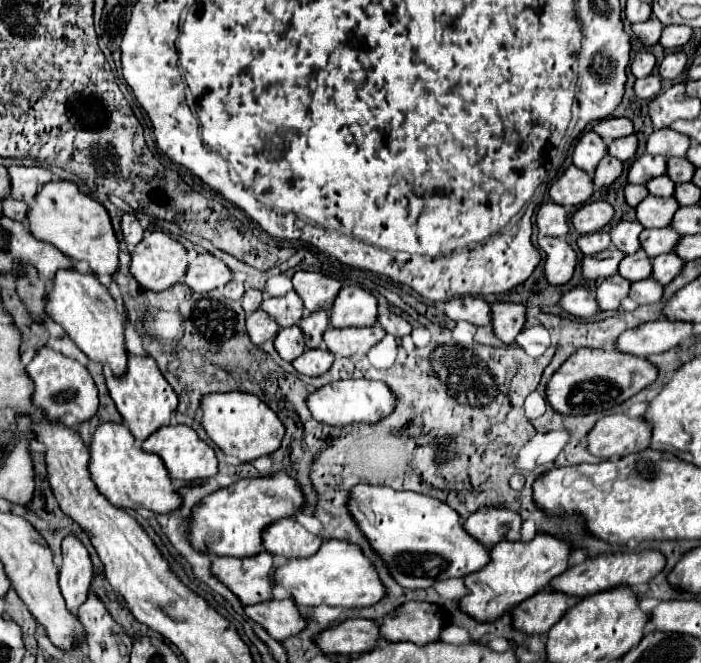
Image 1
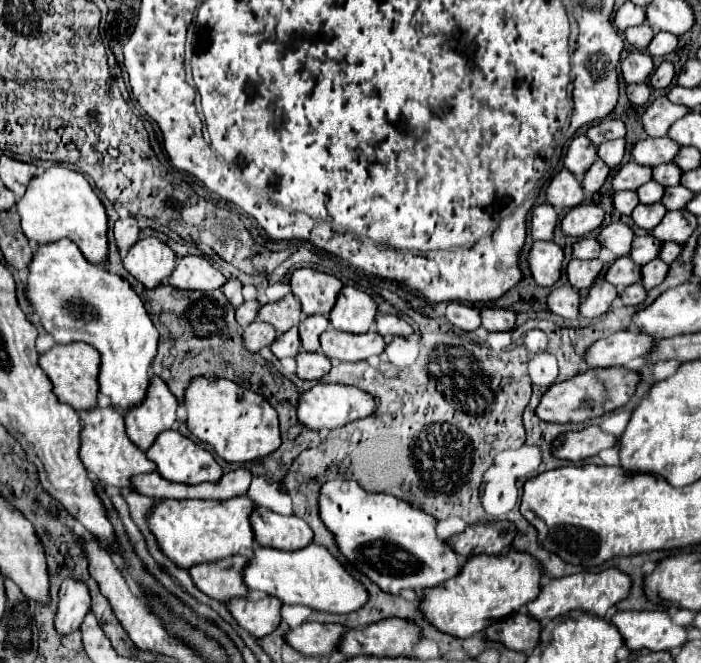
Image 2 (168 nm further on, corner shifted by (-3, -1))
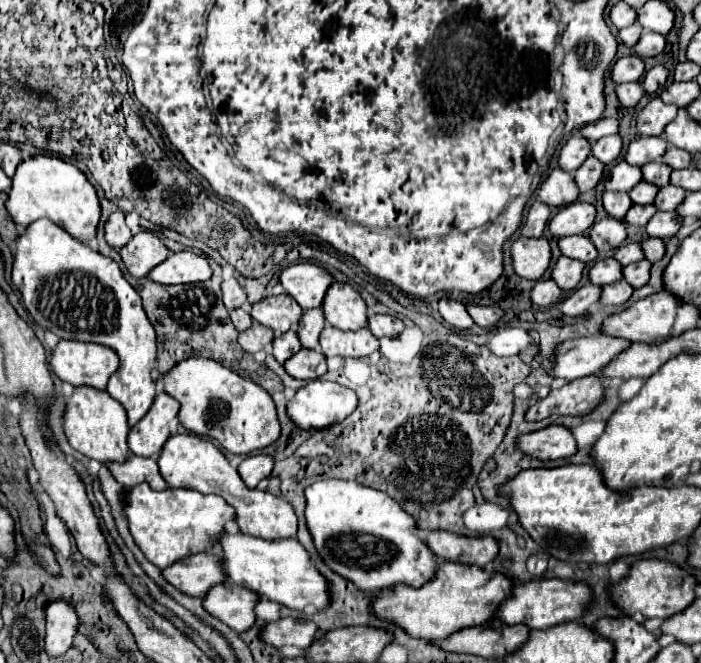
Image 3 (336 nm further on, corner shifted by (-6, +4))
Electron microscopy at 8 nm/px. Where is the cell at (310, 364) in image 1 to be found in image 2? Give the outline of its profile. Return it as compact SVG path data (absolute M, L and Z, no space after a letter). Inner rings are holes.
M301 351L295 359L297 359L297 377L301 379L323 379L331 369L331 361L321 351L315 353Z

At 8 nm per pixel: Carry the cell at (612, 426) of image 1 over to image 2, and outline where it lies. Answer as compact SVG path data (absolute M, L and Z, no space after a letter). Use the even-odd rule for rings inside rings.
M591 425L581 431L569 431L569 435L565 435L561 443L557 443L555 457L569 459L569 461L583 461L587 457L597 455L603 449L617 447L617 445L619 445L619 437L605 433L597 425Z

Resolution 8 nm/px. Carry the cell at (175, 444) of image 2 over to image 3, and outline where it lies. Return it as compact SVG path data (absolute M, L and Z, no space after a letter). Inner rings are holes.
M172 434L160 452L158 466L170 488L192 488L200 494L216 494L224 498L236 512L234 522L238 524L240 532L266 540L296 536L296 514L292 506L288 506L282 496L246 488L236 468L230 466L228 458L210 440L194 434Z

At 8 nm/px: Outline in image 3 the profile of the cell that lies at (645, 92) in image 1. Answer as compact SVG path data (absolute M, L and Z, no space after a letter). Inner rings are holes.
M630 82L630 84L618 84L616 86L616 98L624 108L636 106L642 96L644 96L644 90L642 90L640 82Z

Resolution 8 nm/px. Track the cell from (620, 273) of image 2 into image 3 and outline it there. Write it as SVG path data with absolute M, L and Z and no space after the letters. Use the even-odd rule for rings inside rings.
M604 258L604 260L598 260L590 266L588 270L588 280L590 284L596 284L596 286L606 286L606 284L612 284L616 280L620 280L620 264L614 260L614 258Z

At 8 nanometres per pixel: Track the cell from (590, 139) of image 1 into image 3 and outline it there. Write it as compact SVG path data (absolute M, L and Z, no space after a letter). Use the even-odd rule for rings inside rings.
M578 134L572 136L560 150L558 166L564 172L574 172L586 158L590 156L590 142L586 138L580 138Z

